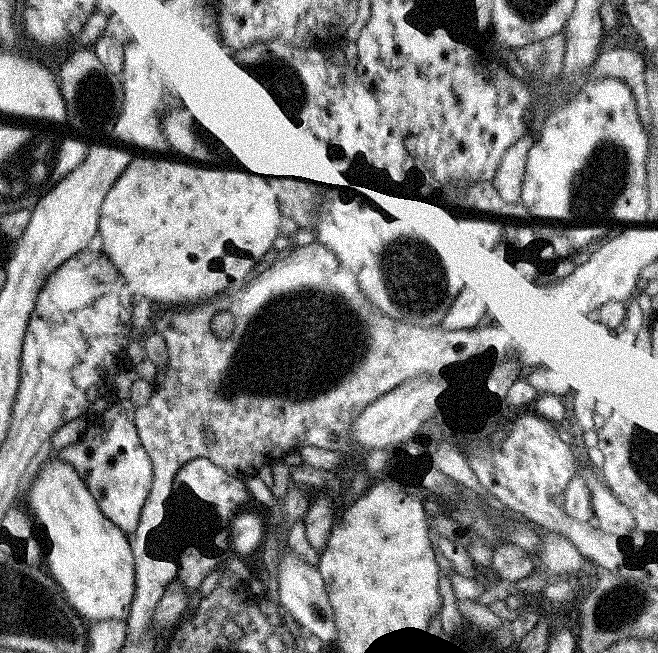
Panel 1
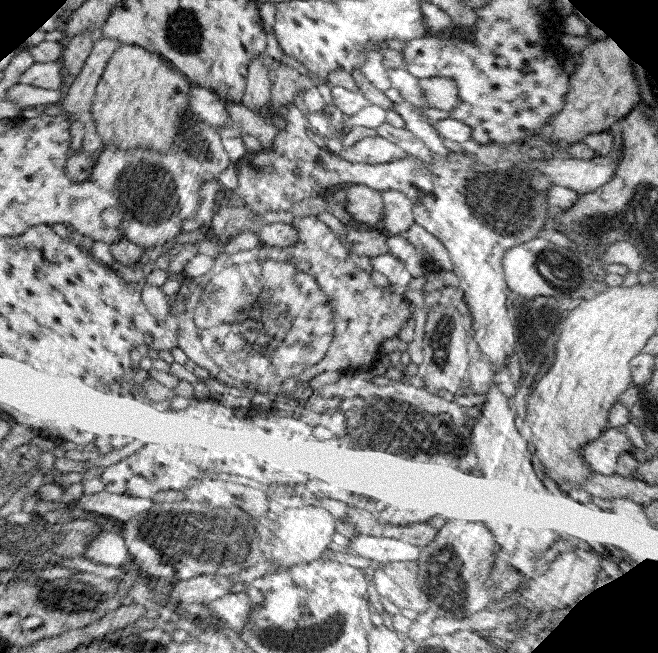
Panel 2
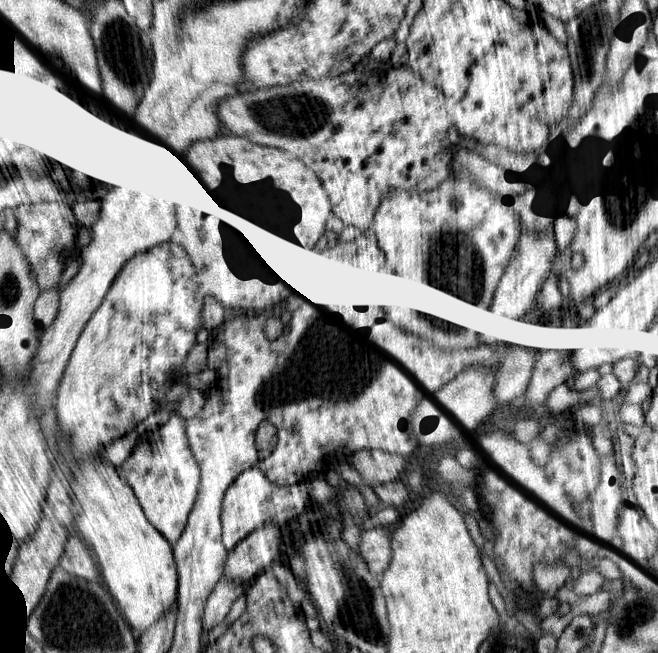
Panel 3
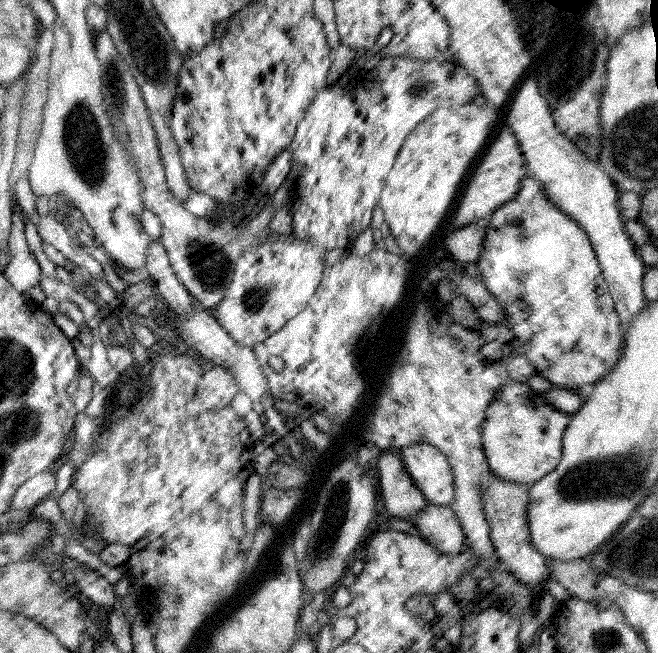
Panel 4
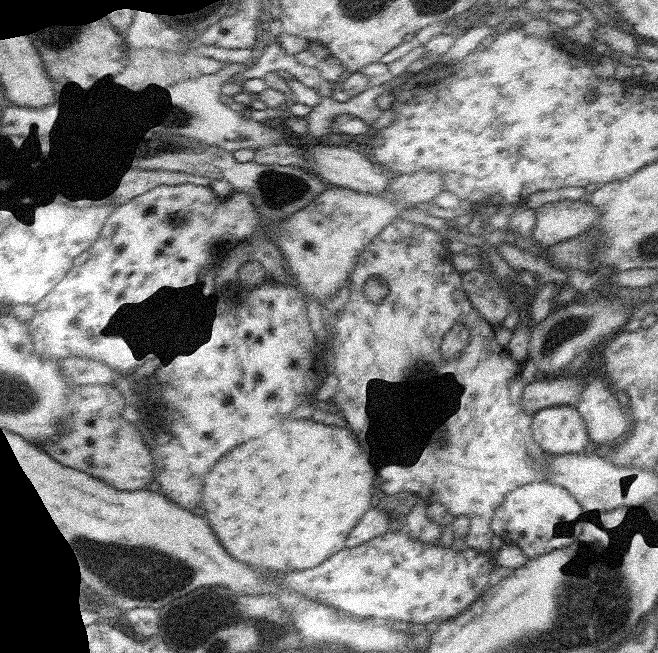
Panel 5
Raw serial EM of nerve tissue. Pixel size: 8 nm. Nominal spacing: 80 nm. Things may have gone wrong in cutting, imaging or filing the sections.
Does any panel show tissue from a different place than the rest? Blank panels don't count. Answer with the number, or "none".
2

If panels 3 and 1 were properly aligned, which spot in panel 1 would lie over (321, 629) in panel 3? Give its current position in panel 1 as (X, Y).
(277, 611)

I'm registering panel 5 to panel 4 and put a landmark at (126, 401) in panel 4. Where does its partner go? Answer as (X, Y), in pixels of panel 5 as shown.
(428, 91)

